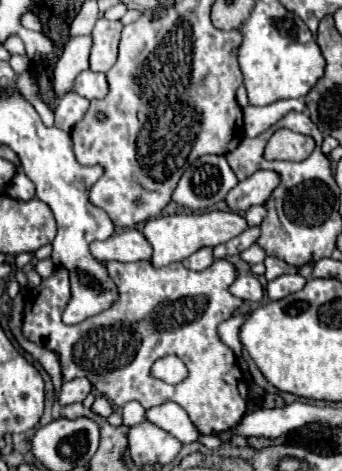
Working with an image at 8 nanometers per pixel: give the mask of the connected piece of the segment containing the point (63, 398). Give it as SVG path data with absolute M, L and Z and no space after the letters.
M74 378L74 380L62 384L58 402L60 402L60 406L82 402L90 394L90 390L92 390L92 386L90 386L90 382L86 378Z

